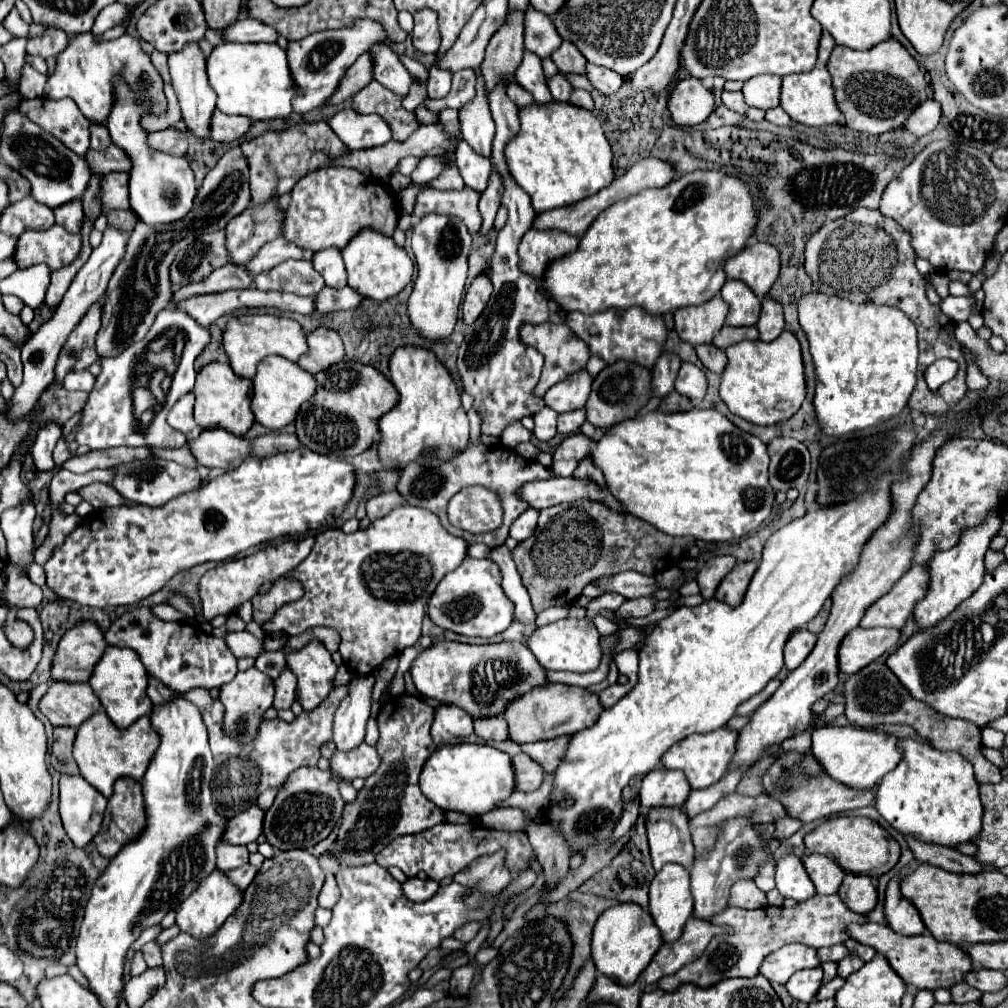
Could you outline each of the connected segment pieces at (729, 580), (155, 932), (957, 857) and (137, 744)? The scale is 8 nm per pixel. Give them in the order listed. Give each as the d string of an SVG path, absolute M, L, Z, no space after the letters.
M753 560L751 562L737 562L733 572L721 580L721 584L715 592L715 598L721 602L727 602L731 606L737 606L743 600L755 570L757 570L757 562L753 562Z
M157 924L157 926L151 926L151 928L145 928L143 930L143 934L139 936L139 940L129 948L129 954L127 954L127 960L131 960L133 958L133 954L135 954L135 950L139 950L143 944L147 944L147 942L151 942L151 940L155 940L157 936L159 936L159 932L161 932L161 924Z
M905 836L905 840L917 862L927 862L931 866L939 866L949 872L965 872L965 874L977 874L989 870L987 866L979 864L973 856L965 856L955 848L947 848L939 844L923 844L913 836Z
M105 712L93 714L87 722L83 722L77 730L77 740L73 748L73 756L79 764L81 776L97 788L105 798L111 798L115 780L129 776L133 780L141 780L155 750L159 746L159 734L151 728L149 716L141 716L137 722L133 722L129 728L119 730L115 724L111 724L109 716Z

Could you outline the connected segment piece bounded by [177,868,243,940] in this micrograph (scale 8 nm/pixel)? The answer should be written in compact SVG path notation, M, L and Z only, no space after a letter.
M223 870L211 872L211 876L207 876L207 880L203 880L203 884L199 884L199 888L193 890L193 894L183 900L183 904L177 910L177 926L181 928L181 932L191 934L197 940L207 940L209 936L213 936L219 926L237 912L237 908L243 902L243 890L235 884L231 884L231 880L227 878L227 874Z

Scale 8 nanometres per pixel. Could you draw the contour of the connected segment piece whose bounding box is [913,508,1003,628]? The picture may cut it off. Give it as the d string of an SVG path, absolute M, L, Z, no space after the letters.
M995 508L987 514L987 520L979 524L977 528L963 528L963 534L959 536L959 542L949 550L939 550L931 556L931 562L925 562L929 570L929 586L925 592L925 598L919 600L915 606L915 620L919 628L927 628L943 620L947 614L951 614L965 598L969 598L981 584L985 576L985 564L983 556L991 544L991 540L997 536L1003 520L1001 514L995 512Z

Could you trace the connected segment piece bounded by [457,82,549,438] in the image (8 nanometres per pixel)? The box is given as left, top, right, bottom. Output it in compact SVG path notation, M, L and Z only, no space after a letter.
M499 82L489 92L489 108L497 126L495 138L493 138L493 154L491 162L497 166L499 174L503 176L505 194L503 194L503 206L509 210L509 220L503 226L503 230L497 234L497 246L491 260L491 282L493 282L493 294L487 302L487 308L483 314L471 324L465 332L465 342L459 348L457 368L459 376L463 380L463 388L467 394L475 398L473 408L481 414L481 432L489 436L501 436L503 428L511 420L521 420L523 416L533 416L537 410L545 406L545 402L537 396L533 396L533 388L539 382L541 368L543 368L543 356L533 348L521 342L521 328L525 324L543 324L549 320L549 300L539 292L537 280L533 276L523 274L519 268L519 256L517 246L523 234L531 228L535 220L535 210L531 206L531 200L527 192L523 192L515 180L509 176L503 148L505 144L519 132L519 108L509 100L505 94L507 84Z

